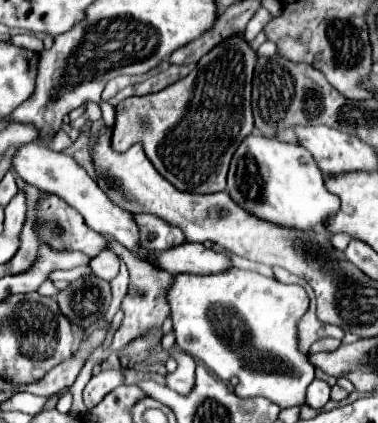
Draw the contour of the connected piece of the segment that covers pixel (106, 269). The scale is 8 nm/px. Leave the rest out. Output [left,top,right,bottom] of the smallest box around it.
[90,249,120,281]

